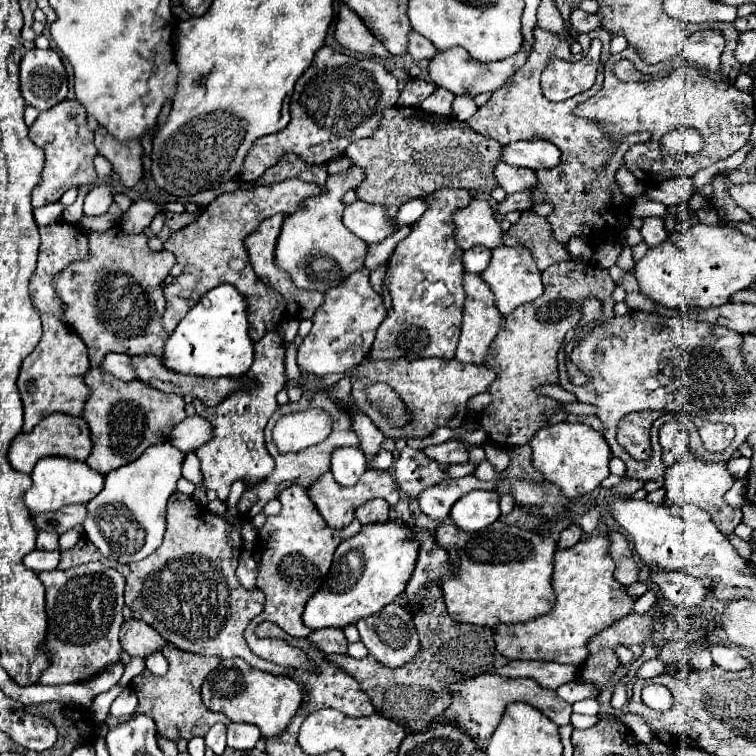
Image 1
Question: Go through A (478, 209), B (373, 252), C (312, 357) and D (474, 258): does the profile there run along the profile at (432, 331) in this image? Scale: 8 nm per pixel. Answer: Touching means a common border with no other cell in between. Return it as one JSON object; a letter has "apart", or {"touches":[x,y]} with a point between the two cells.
{"A":{"touches":[454,224]},"B":{"touches":[399,242]},"C":{"touches":[378,326]},"D":{"touches":[462,262]}}

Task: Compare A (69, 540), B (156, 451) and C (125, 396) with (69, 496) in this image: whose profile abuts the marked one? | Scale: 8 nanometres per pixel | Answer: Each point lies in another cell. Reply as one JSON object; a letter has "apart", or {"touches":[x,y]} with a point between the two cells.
{"A":"apart","B":{"touches":[99,491]},"C":{"touches":[94,469]}}

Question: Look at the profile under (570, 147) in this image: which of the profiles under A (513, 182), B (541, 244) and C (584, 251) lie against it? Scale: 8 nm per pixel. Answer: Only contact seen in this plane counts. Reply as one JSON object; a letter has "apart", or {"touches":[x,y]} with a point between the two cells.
{"A":{"touches":[526,188]},"B":{"touches":[552,234]},"C":{"touches":[581,238]}}

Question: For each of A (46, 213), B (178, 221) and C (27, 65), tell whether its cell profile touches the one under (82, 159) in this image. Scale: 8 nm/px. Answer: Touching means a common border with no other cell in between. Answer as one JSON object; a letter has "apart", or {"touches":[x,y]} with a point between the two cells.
{"A":{"touches":[46,204]},"B":"apart","C":{"touches":[53,106]}}

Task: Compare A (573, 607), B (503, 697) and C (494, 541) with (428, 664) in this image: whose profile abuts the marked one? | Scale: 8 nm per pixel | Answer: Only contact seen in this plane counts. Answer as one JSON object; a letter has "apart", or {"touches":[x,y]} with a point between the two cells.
{"A":{"touches":[495,646]},"B":{"touches":[450,697]},"C":{"touches":[456,620]}}

